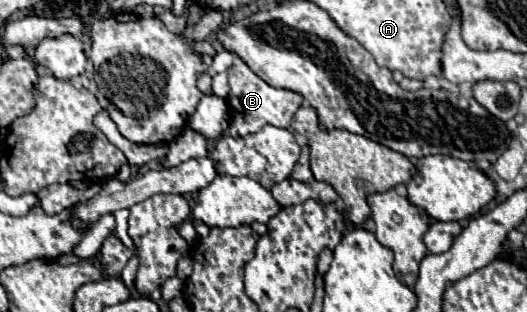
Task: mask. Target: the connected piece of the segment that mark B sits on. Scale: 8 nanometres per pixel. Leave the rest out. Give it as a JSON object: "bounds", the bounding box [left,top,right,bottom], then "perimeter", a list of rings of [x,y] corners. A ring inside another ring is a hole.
{"bounds":[229,59,303,137],"perimeter":[[[241,59],[235,61],[229,69],[229,87],[231,87],[231,125],[229,125],[229,135],[231,137],[241,137],[249,133],[257,133],[263,125],[273,125],[273,127],[291,127],[291,119],[295,111],[301,107],[303,97],[295,91],[287,89],[275,89],[267,85],[259,75],[255,75],[247,63]]]}

